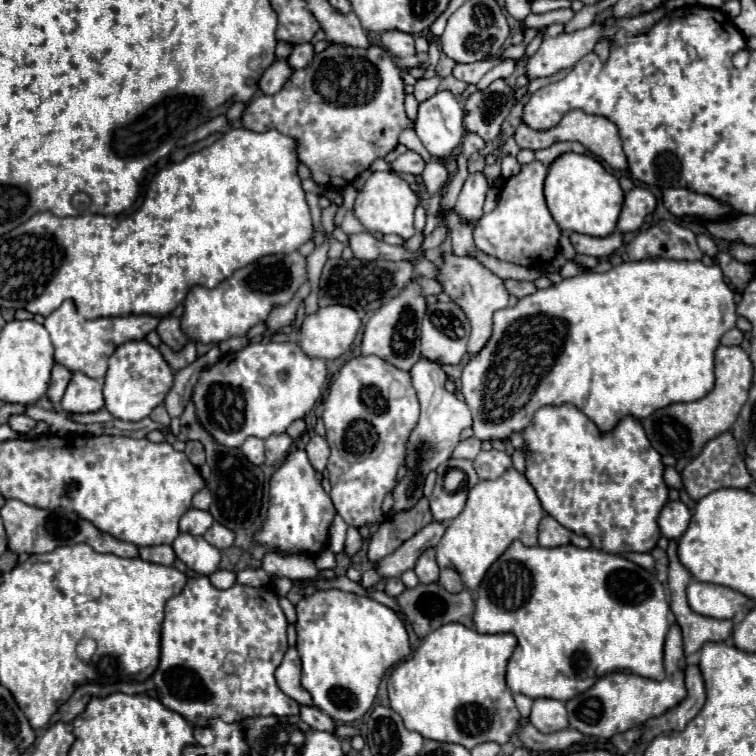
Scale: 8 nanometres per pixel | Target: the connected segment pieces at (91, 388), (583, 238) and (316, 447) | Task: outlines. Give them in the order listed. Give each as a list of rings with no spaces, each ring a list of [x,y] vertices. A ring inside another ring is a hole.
[[[74,372],[60,404],[62,404],[62,410],[68,414],[98,412],[100,408],[104,408],[102,384],[86,376],[84,372]]]
[[[570,232],[568,238],[578,254],[586,254],[586,256],[594,256],[594,258],[608,258],[610,254],[614,254],[622,246],[620,232],[614,232],[606,238],[594,238],[594,236]]]
[[[314,434],[314,436],[308,440],[308,444],[306,444],[306,448],[304,448],[304,450],[306,450],[308,458],[310,458],[310,464],[312,464],[318,472],[322,472],[322,470],[326,468],[328,454],[330,454],[328,442],[326,442],[322,436]]]

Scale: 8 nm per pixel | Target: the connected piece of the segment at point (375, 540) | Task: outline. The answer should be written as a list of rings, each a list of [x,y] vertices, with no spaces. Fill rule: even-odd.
[[[418,500],[412,512],[400,512],[392,520],[380,524],[380,528],[372,534],[368,544],[368,558],[380,562],[384,556],[392,554],[398,546],[402,546],[408,538],[412,538],[418,530],[432,522],[432,514],[428,508],[428,500]]]

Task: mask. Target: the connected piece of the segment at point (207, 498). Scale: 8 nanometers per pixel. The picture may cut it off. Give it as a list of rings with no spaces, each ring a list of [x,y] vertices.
[[[202,488],[202,490],[200,490],[196,496],[194,496],[194,500],[192,500],[192,506],[194,506],[194,508],[200,508],[200,510],[208,510],[210,502],[212,502],[210,490],[208,490],[208,488]]]

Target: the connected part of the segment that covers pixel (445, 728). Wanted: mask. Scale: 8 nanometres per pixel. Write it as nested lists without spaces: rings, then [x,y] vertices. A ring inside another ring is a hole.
[[[444,624],[430,632],[408,660],[394,668],[388,680],[390,706],[402,716],[408,730],[414,730],[430,740],[462,744],[468,750],[482,742],[506,744],[522,718],[512,692],[506,686],[506,664],[516,646],[518,640],[512,634],[480,634],[464,624]]]

